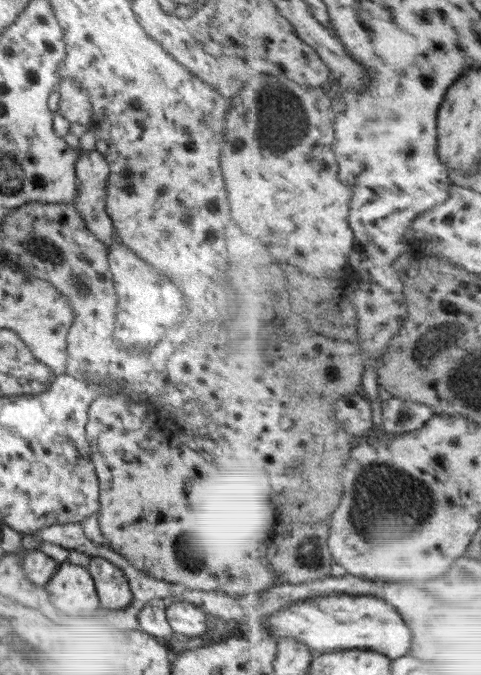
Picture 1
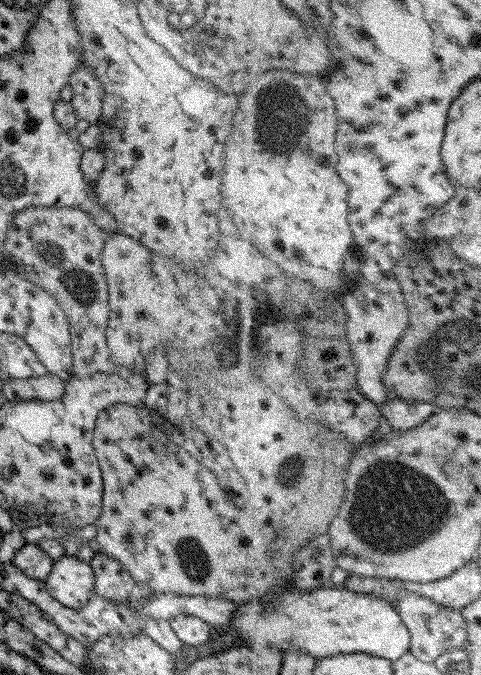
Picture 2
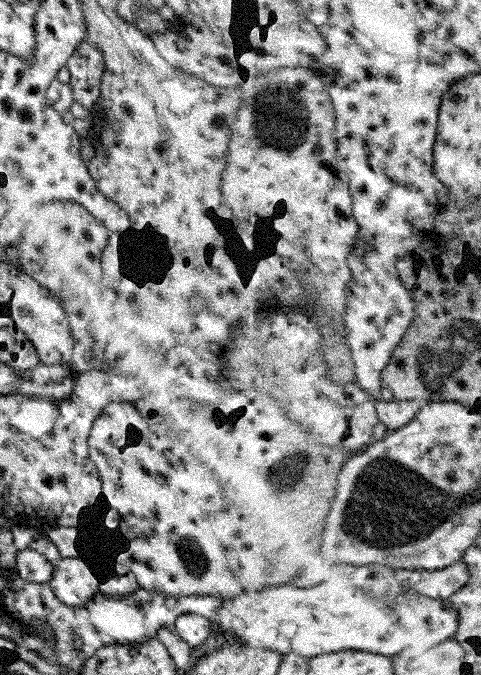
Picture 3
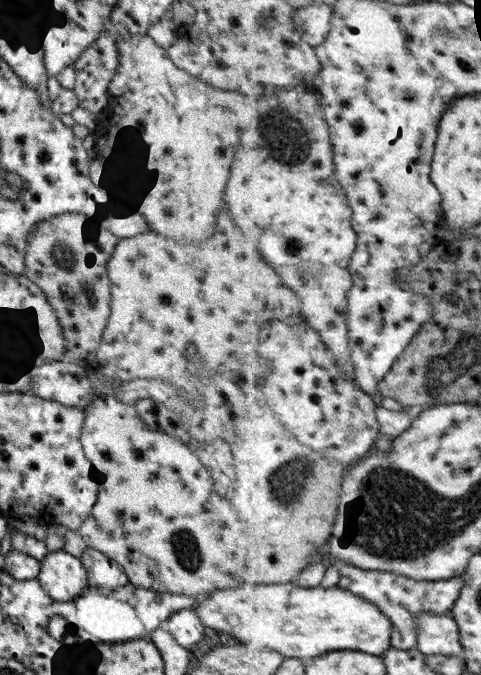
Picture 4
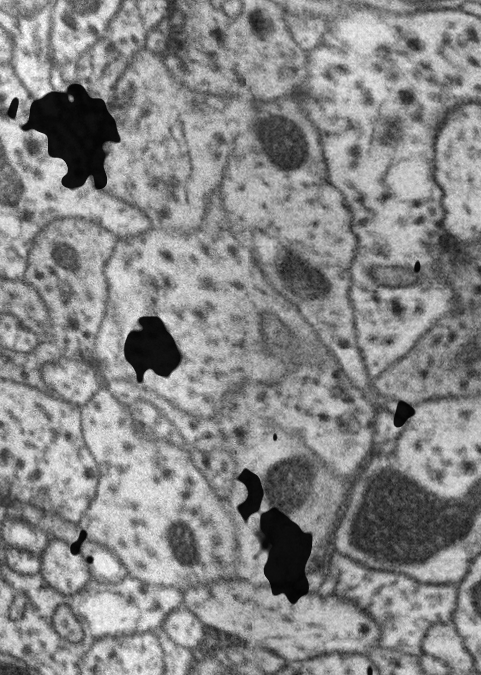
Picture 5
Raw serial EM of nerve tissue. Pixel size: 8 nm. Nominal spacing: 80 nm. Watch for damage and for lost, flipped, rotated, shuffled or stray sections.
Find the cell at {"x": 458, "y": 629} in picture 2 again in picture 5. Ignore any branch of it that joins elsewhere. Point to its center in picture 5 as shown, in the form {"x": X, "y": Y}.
{"x": 444, "y": 641}

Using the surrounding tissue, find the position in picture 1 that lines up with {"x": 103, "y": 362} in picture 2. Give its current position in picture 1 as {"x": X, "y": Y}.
{"x": 102, "y": 360}

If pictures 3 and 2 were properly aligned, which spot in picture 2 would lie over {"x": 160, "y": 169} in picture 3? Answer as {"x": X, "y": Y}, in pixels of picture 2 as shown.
{"x": 165, "y": 169}

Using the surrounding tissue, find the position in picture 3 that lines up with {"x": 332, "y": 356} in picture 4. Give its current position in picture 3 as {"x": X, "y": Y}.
{"x": 333, "y": 352}

